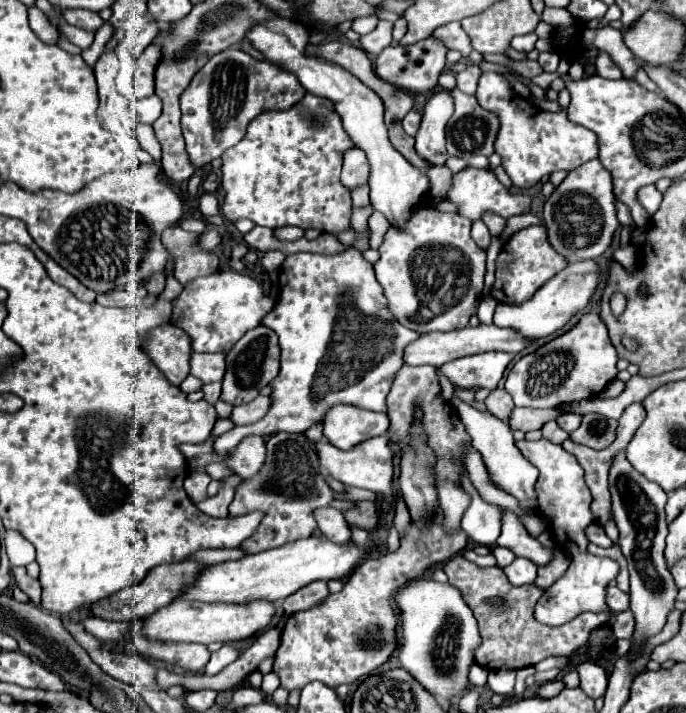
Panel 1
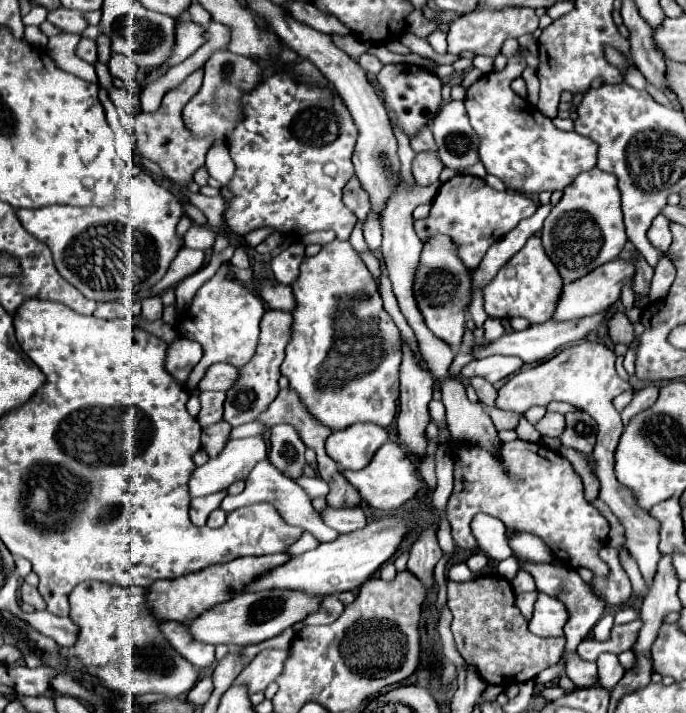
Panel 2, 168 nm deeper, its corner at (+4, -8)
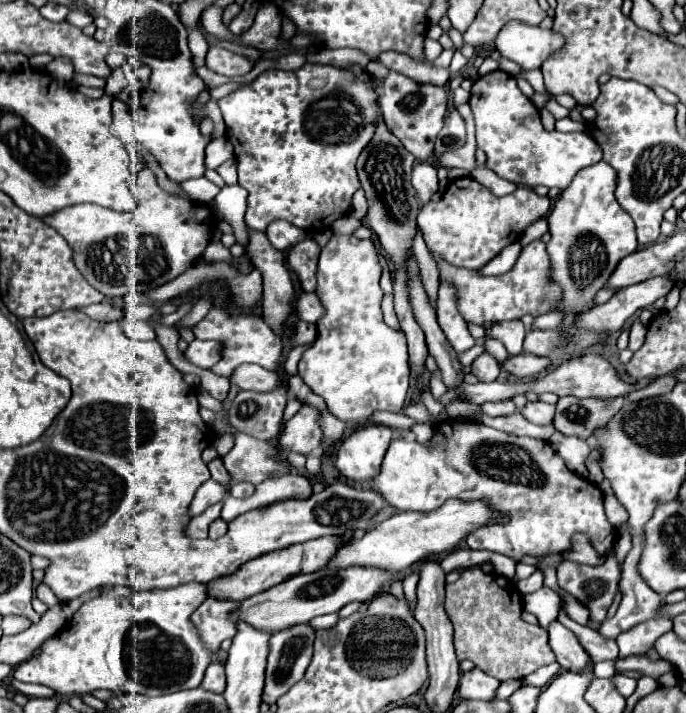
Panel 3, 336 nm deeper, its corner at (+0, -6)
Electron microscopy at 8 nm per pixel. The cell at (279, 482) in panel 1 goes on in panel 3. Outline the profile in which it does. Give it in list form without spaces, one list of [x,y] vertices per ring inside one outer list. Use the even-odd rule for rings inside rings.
[[[301,406],[301,410],[285,422],[279,434],[279,446],[285,452],[311,454],[321,444],[321,428],[319,428],[319,412],[311,406]]]

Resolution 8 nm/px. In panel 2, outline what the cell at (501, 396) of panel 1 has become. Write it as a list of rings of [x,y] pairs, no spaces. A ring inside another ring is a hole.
[[[473,376],[473,378],[469,380],[469,384],[475,388],[477,396],[481,398],[481,404],[483,404],[487,410],[489,410],[491,406],[495,406],[495,396],[497,396],[497,392],[495,392],[493,384],[489,384],[485,378],[479,378],[479,376]]]

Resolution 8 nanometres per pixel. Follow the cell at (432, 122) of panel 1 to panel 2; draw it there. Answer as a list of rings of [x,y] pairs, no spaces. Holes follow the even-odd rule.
[[[419,152],[413,162],[413,176],[419,186],[429,186],[439,180],[443,162],[431,152]]]

